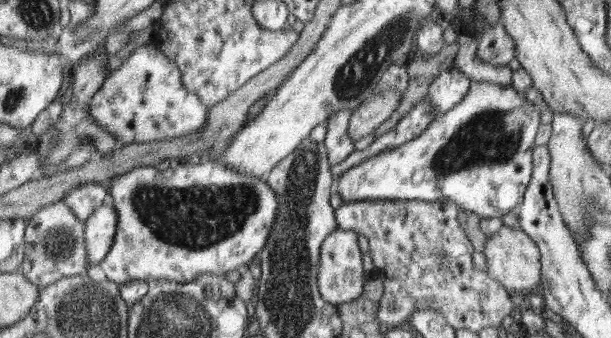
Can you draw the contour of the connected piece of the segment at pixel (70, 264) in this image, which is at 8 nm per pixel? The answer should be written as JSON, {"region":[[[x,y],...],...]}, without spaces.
{"region":[[[64,202],[44,207],[27,220],[25,230],[25,257],[23,274],[39,288],[50,286],[57,280],[88,272],[89,259],[85,249],[85,223]]]}

